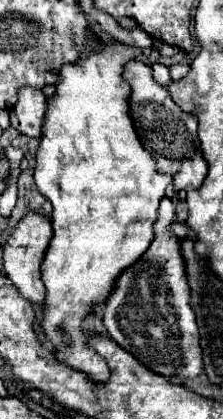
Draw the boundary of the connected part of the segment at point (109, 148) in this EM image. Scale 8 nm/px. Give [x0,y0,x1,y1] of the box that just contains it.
[34,41,172,383]

